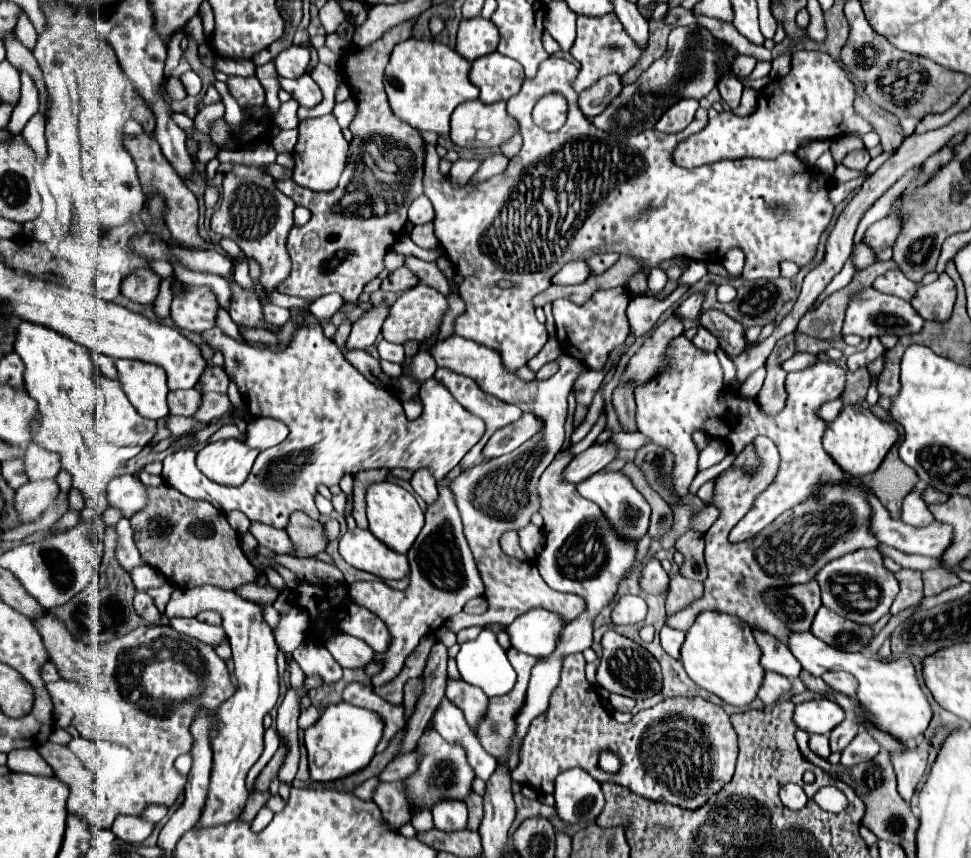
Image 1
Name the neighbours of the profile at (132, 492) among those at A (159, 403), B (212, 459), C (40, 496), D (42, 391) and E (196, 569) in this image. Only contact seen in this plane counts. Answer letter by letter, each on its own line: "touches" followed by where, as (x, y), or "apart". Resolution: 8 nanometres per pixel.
A: apart
B: apart
C: apart
D: touches (107, 487)
E: touches (144, 506)

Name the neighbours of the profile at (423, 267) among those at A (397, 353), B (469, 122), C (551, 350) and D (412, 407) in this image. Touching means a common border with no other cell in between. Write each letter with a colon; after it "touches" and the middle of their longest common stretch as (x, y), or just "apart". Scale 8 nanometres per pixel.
A: apart
B: apart
C: apart
D: apart

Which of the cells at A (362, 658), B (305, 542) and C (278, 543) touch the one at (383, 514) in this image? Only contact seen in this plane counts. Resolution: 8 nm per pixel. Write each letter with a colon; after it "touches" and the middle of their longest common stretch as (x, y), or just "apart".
A: apart
B: apart
C: apart

